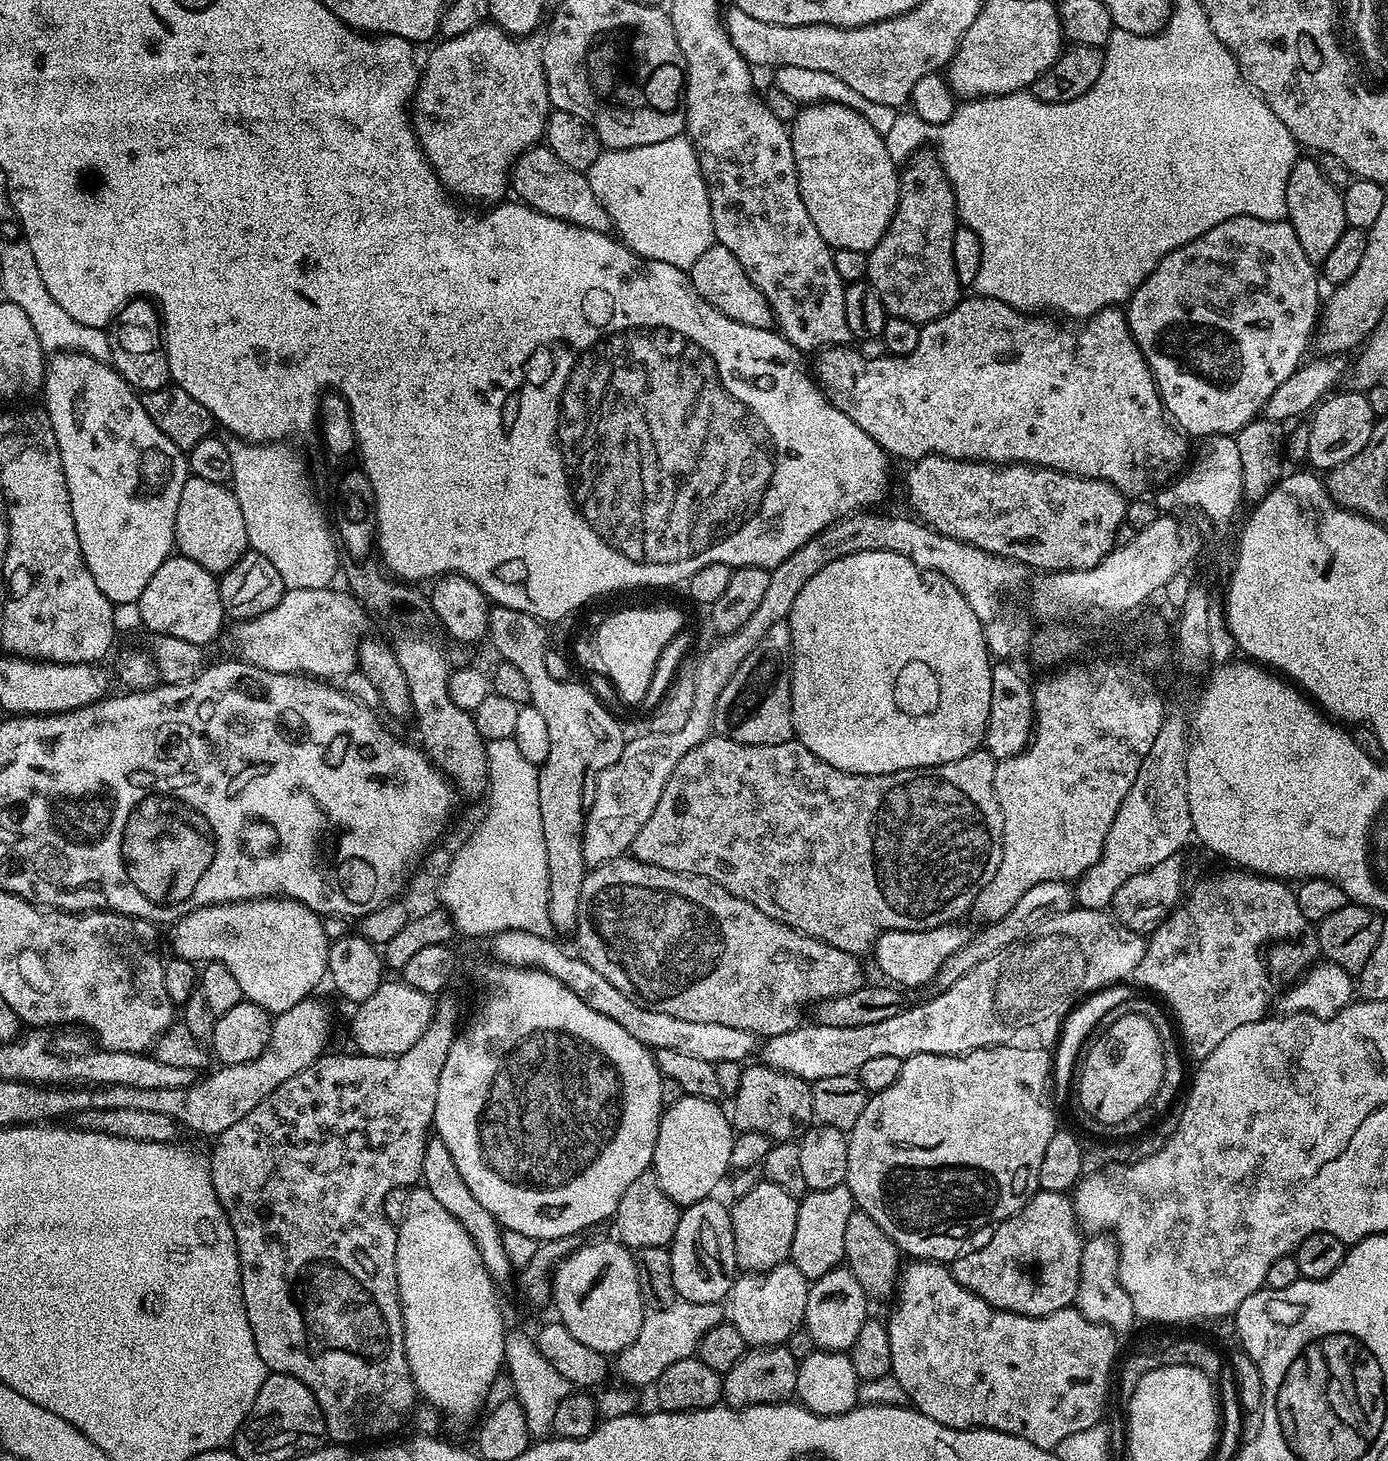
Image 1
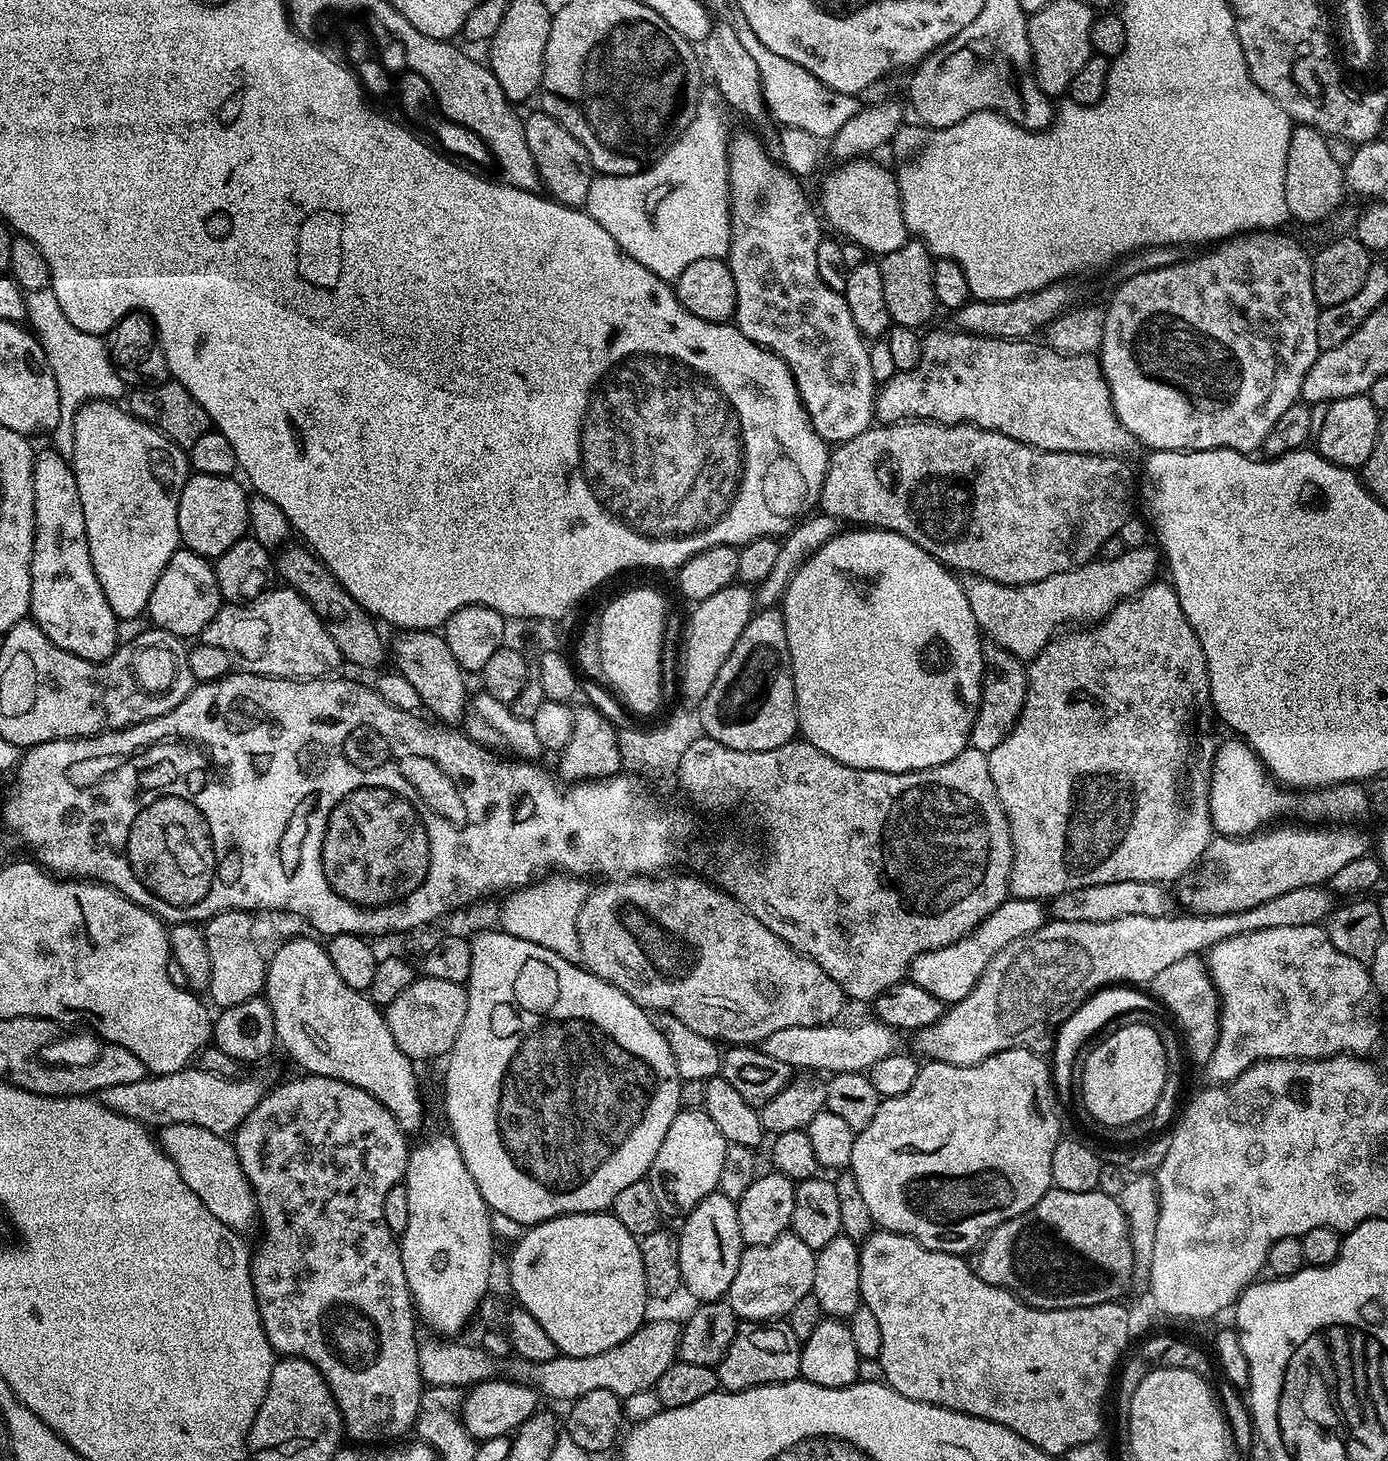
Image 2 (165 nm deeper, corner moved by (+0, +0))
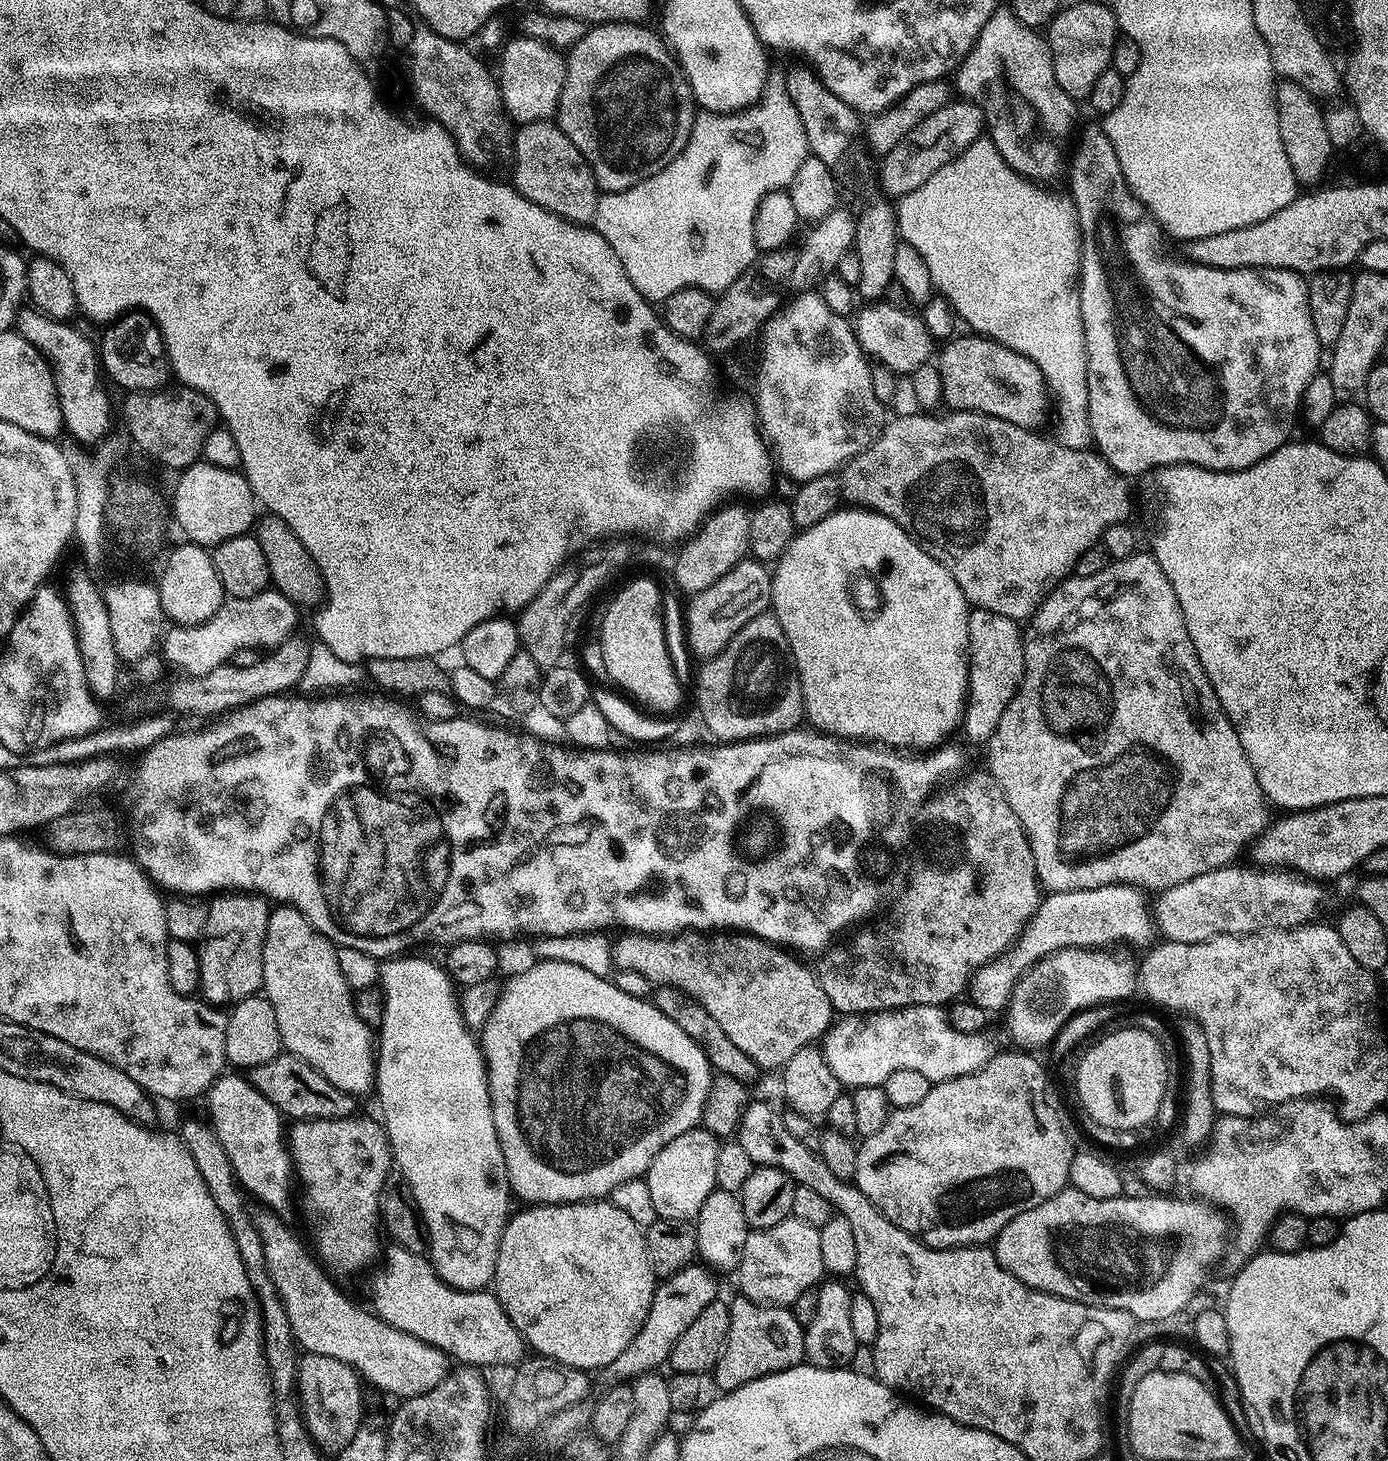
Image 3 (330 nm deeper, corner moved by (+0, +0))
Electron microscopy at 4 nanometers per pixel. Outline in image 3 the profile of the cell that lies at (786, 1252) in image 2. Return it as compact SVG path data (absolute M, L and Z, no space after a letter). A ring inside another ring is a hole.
M795 1218L778 1222L778 1226L749 1231L738 1269L739 1295L756 1304L790 1306L798 1294L816 1288L825 1275L819 1237L818 1228Z

